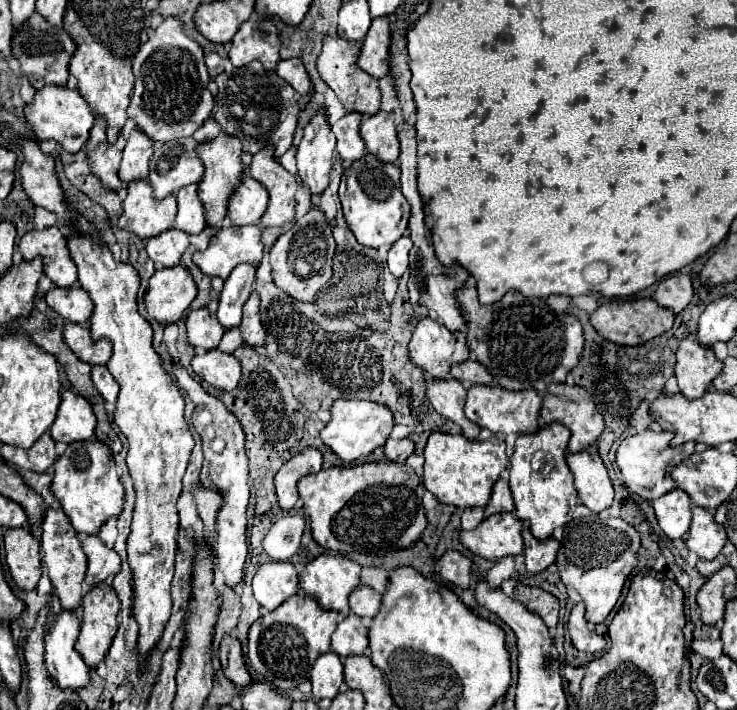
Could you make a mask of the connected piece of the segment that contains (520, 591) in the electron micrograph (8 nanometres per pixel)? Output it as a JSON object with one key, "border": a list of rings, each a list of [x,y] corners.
{"border":[[[512,578],[502,584],[502,592],[524,604],[530,612],[536,612],[548,628],[558,626],[558,600],[552,594],[544,592],[542,588],[528,588]]]}

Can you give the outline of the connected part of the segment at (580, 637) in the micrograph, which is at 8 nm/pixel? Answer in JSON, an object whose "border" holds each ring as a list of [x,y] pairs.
{"border":[[[576,604],[570,612],[568,620],[568,632],[572,638],[572,644],[576,650],[588,652],[588,654],[598,654],[604,650],[606,642],[602,636],[598,636],[594,630],[590,630],[588,622],[584,620],[584,604]]]}

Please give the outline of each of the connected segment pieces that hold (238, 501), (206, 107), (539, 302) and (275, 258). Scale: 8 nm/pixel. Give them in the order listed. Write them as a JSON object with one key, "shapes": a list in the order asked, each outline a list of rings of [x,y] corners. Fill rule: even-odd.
{"shapes":[[[[180,364],[174,366],[174,374],[176,374],[178,386],[188,392],[190,400],[196,406],[194,416],[192,416],[192,424],[194,424],[196,432],[200,434],[202,446],[204,446],[204,464],[200,470],[200,482],[208,488],[216,488],[226,498],[226,504],[222,506],[222,510],[218,514],[216,566],[224,574],[224,584],[228,588],[236,590],[244,582],[244,560],[248,554],[246,510],[248,510],[248,498],[250,498],[250,484],[248,484],[248,456],[244,452],[246,436],[244,436],[242,426],[236,420],[236,416],[230,414],[218,398],[210,396]],[[216,440],[222,440],[222,450],[214,450]]],[[[166,18],[138,50],[134,58],[134,76],[136,84],[128,106],[128,118],[156,142],[164,144],[188,138],[212,114],[214,98],[208,90],[210,74],[204,64],[204,50],[184,34],[176,18]]],[[[466,286],[466,288],[462,288],[462,292],[458,292],[458,302],[462,304],[462,308],[468,316],[468,326],[466,326],[468,348],[478,356],[480,364],[484,364],[488,368],[488,372],[494,376],[496,384],[500,384],[502,388],[506,388],[506,390],[534,388],[538,394],[544,394],[548,384],[552,384],[552,382],[564,384],[568,372],[578,364],[582,346],[584,346],[582,324],[576,316],[564,314],[564,312],[554,312],[546,304],[546,298],[526,298],[520,292],[512,290],[496,304],[480,304],[476,288]]],[[[318,208],[302,216],[298,222],[290,224],[286,232],[278,238],[278,242],[270,250],[270,264],[272,264],[272,278],[278,288],[282,288],[294,300],[308,300],[312,302],[318,290],[326,286],[334,274],[332,258],[334,258],[336,242],[332,238],[332,230]]]]}

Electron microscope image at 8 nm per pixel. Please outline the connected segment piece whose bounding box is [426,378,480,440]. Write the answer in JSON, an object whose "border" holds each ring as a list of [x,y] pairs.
{"border":[[[446,378],[446,380],[428,380],[428,398],[430,404],[434,406],[434,410],[438,414],[442,414],[444,418],[452,420],[454,424],[458,424],[462,428],[462,434],[468,440],[476,440],[480,434],[480,426],[470,422],[464,416],[464,402],[466,402],[466,390],[462,386],[460,380],[454,378]]]}

